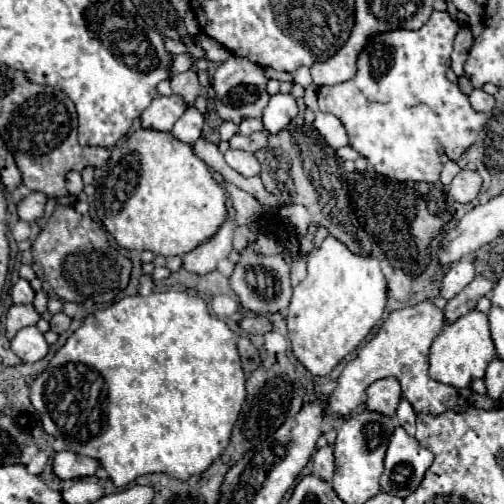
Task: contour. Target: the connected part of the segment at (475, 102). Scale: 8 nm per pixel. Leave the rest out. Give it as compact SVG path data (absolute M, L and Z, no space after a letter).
M474 90L472 94L470 94L470 102L472 102L472 106L476 108L476 110L482 110L482 112L488 112L492 106L494 106L494 96L490 96L490 94L486 94L484 90Z

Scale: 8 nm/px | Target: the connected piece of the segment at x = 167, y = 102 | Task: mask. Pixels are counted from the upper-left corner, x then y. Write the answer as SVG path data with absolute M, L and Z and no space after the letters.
M156 96L152 104L142 112L140 122L146 130L158 130L158 132L170 132L174 122L184 114L186 104L178 96Z

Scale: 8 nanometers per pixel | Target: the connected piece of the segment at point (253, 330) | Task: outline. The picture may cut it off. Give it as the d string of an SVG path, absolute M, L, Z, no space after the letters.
M246 314L238 324L248 334L266 334L272 330L272 324L262 314Z

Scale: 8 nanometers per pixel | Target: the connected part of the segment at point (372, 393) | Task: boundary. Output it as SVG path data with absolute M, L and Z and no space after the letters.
M382 378L370 384L366 408L370 412L380 412L384 416L394 416L400 402L400 384L396 378Z

